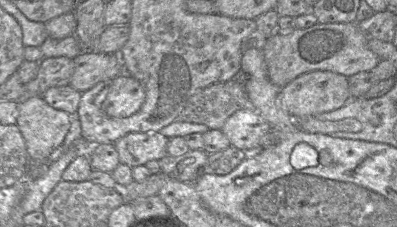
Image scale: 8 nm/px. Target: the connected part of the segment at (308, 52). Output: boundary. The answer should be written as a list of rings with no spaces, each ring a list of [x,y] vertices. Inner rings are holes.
[[[317,23],[306,29],[295,29],[290,34],[276,33],[261,41],[270,81],[279,89],[298,76],[311,71],[331,71],[350,77],[359,72],[372,71],[380,62],[379,57],[370,50],[368,38],[352,23]]]

